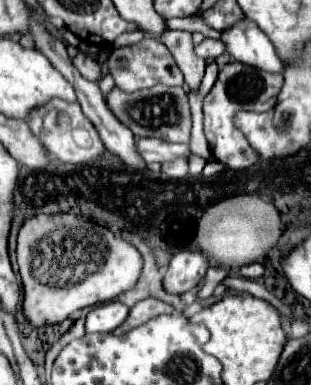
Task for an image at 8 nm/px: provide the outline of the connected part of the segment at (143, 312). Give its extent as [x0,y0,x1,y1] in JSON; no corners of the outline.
[111,298,173,336]

